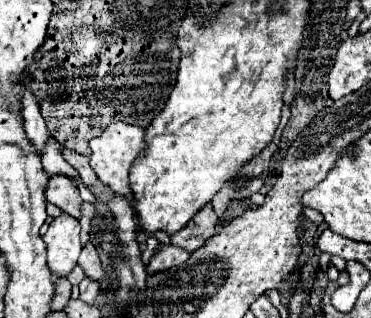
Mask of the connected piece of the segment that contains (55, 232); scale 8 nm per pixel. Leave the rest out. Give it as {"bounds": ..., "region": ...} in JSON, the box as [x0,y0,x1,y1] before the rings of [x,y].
{"bounds":[43,214,81,276],"region":[[[69,214],[57,216],[49,224],[49,230],[43,236],[43,242],[47,246],[49,270],[57,276],[67,276],[77,264],[77,258],[81,254],[79,220]]]}

